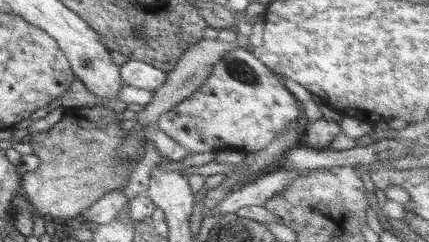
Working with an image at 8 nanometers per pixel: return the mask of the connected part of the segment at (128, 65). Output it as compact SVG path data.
M128 59L125 64L119 66L119 80L123 84L141 90L149 90L149 92L163 85L163 81L166 80L165 76L165 72L138 60Z

